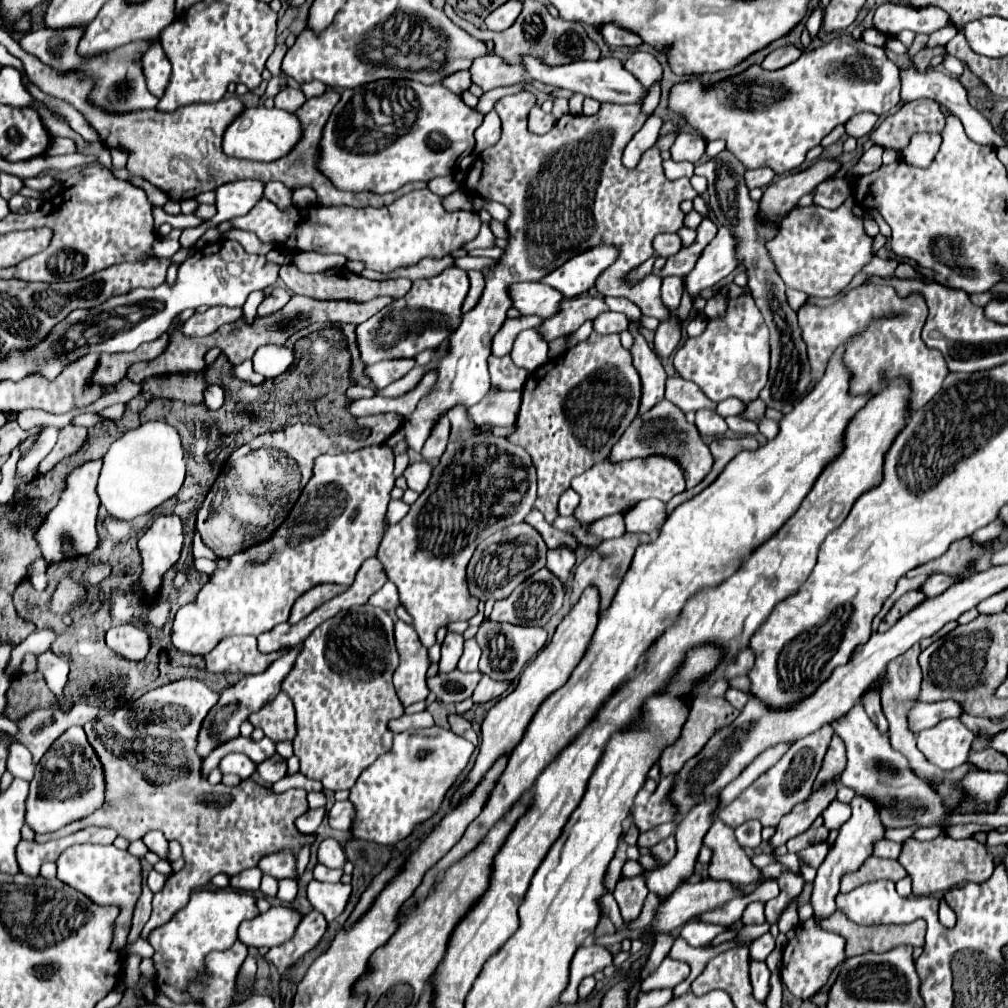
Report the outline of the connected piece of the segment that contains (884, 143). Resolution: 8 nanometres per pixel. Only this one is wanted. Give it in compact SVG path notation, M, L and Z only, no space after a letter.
M915 99L891 113L873 133L871 139L881 147L893 147L901 151L909 137L917 131L939 133L945 127L945 115L935 99Z

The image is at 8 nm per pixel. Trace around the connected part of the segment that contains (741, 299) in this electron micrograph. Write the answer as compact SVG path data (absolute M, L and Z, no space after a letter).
M751 293L727 299L725 315L709 319L705 331L699 337L687 339L683 347L677 349L675 369L683 379L699 385L699 389L711 401L719 403L727 397L737 397L743 403L755 401L767 383L769 331Z

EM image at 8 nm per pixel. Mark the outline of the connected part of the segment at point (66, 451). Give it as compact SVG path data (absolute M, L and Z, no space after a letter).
M65 427L59 433L59 441L55 445L55 449L41 461L39 465L39 473L47 473L51 467L55 467L61 459L73 455L83 443L85 443L87 431L83 427Z

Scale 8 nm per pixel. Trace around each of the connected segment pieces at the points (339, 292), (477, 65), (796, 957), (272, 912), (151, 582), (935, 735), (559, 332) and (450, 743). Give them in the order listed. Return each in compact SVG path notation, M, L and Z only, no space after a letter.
M283 265L279 271L281 281L287 285L287 289L291 289L293 293L299 295L309 295L313 299L353 299L353 301L369 301L373 297L379 295L391 295L395 299L403 297L409 289L411 289L411 281L403 279L403 277L395 277L395 279L381 279L381 281L371 281L365 279L345 267L337 267L337 269L329 269L323 273L303 273L299 271L295 265Z
M489 55L483 59L475 59L471 65L473 83L479 85L483 91L491 91L497 87L527 83L527 71L521 65L505 63L499 55Z
M807 919L795 927L795 937L787 943L783 951L783 967L781 967L781 981L791 991L791 995L799 999L813 997L831 977L835 967L845 961L845 939L837 933L829 933L821 929L815 919Z
M271 907L267 913L239 925L237 939L247 947L275 947L293 937L301 915L295 909Z
M159 515L149 531L139 539L139 553L143 557L141 589L147 599L159 593L161 577L177 563L181 547L183 523L177 515Z
M945 719L917 735L917 749L927 757L929 763L949 771L967 761L973 739L975 733L967 729L959 719Z
M603 297L565 299L561 303L561 313L543 321L543 325L539 327L539 333L547 341L553 341L557 337L563 337L563 335L569 335L569 333L577 331L585 321L595 319L597 315L601 315L605 311L609 311L609 307L605 305Z
M437 725L429 729L407 729L395 735L393 747L367 767L349 789L349 801L355 807L351 839L381 845L395 845L407 839L419 823L439 811L447 791L465 771L473 749L467 739Z

